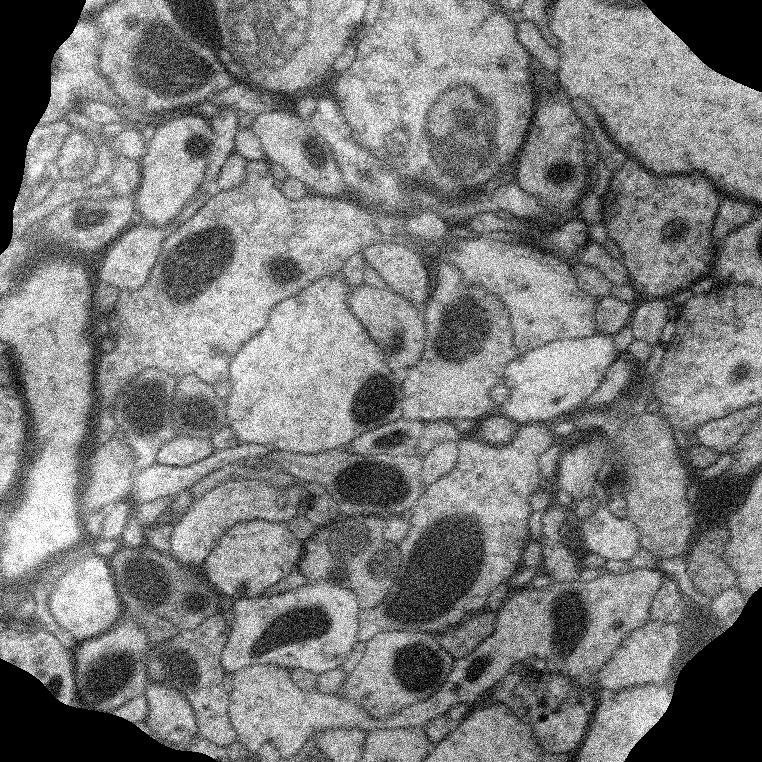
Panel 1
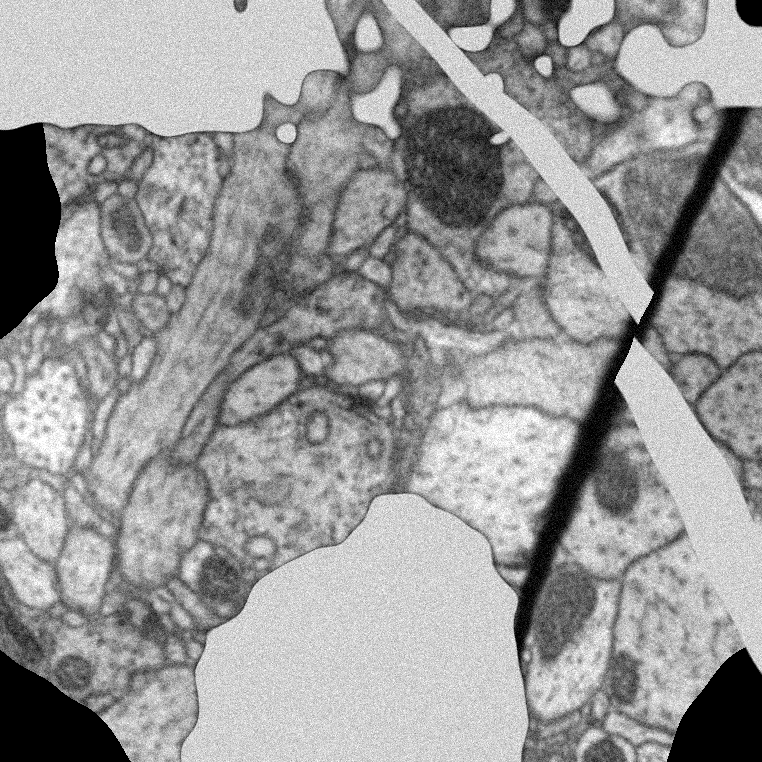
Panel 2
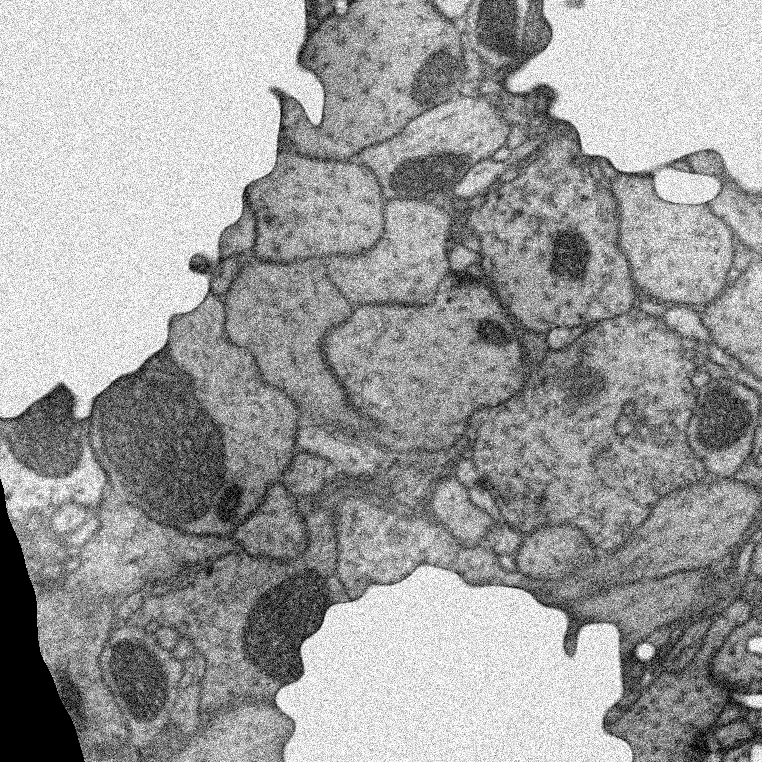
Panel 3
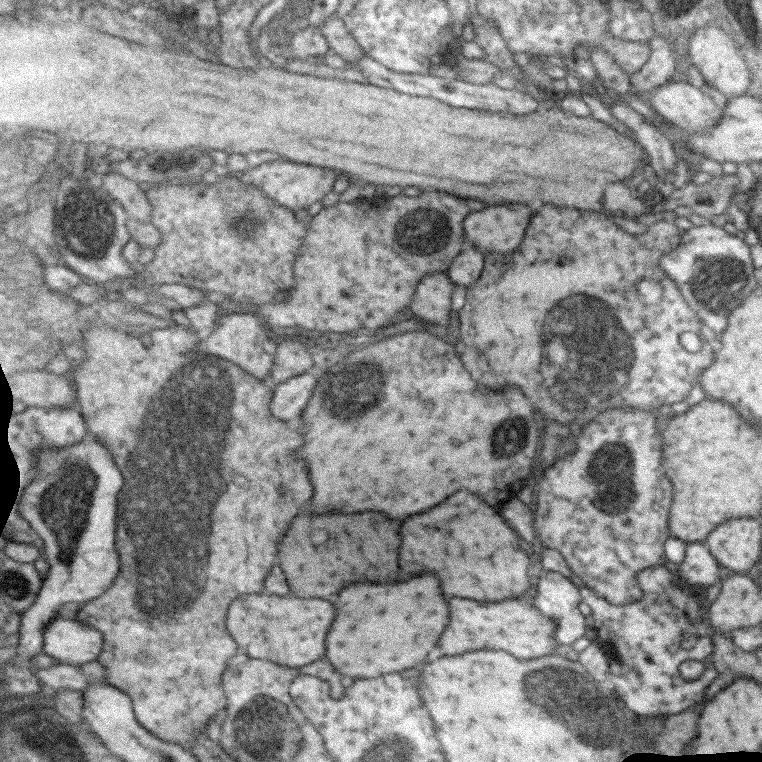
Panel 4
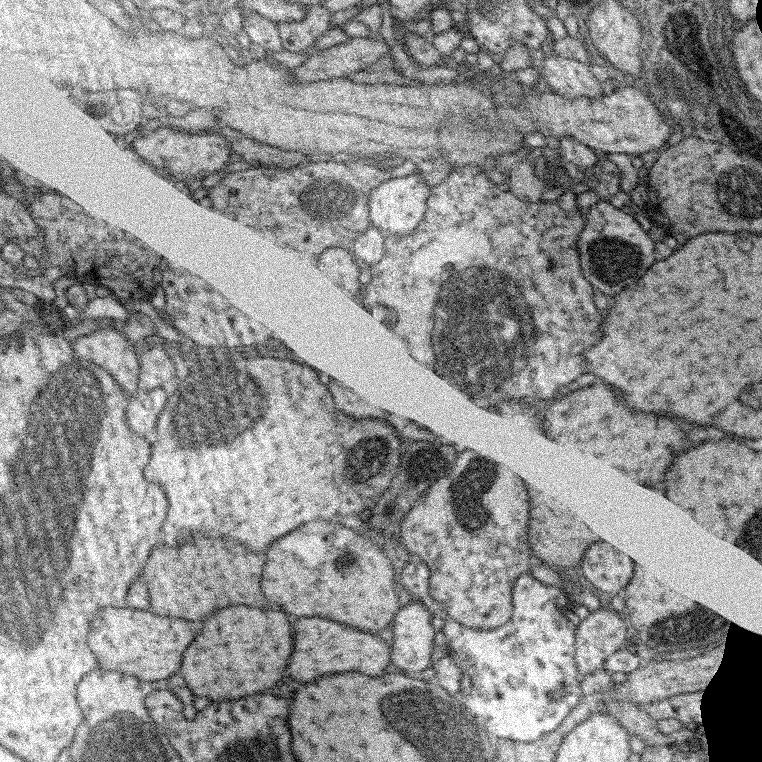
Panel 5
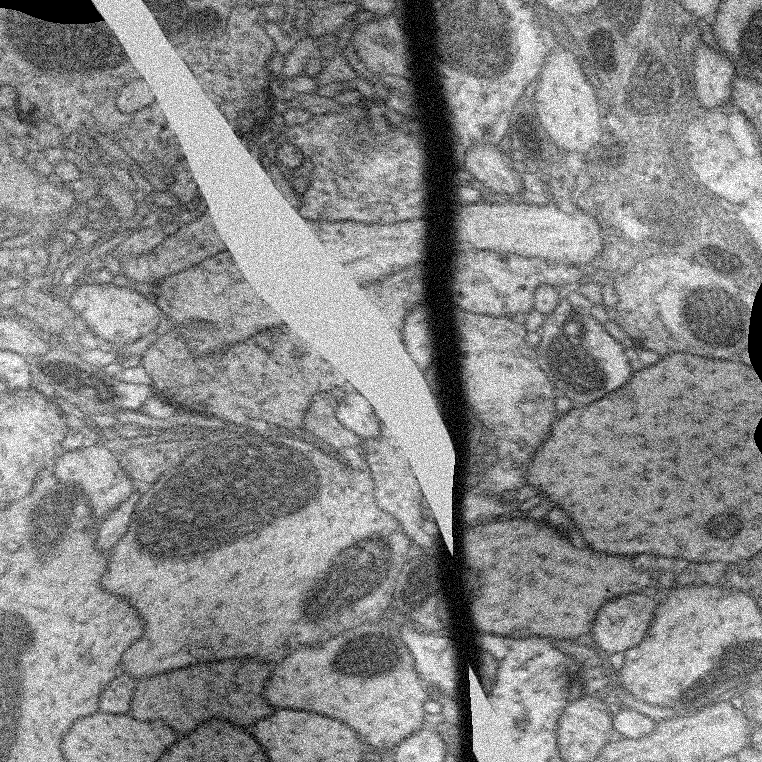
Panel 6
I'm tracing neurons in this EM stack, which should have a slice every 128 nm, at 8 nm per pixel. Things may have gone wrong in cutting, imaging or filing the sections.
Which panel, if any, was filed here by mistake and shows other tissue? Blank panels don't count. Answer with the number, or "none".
1

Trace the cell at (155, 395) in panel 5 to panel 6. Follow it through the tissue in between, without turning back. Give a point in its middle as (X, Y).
(116, 526)

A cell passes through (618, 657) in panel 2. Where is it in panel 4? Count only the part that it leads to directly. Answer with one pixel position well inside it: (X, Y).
(536, 734)

